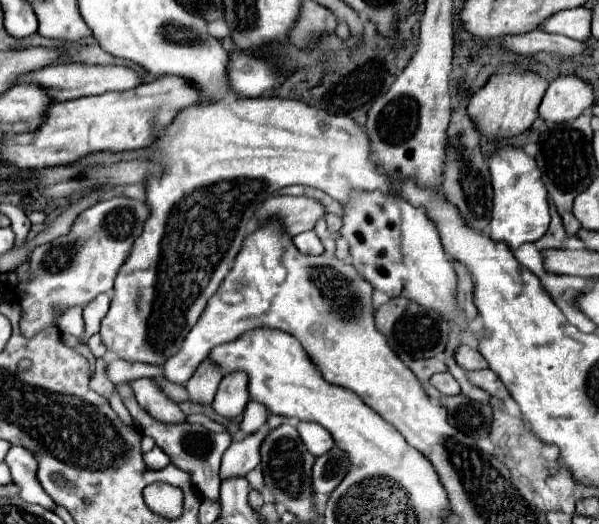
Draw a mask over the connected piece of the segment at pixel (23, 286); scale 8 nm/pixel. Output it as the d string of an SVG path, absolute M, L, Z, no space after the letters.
M112 197L108 201L100 201L96 205L92 205L90 209L82 211L72 229L68 231L68 235L62 235L46 245L40 245L32 251L30 257L30 267L32 267L32 281L21 282L16 287L16 294L19 294L19 303L22 307L22 315L20 321L20 329L26 337L36 335L36 331L42 331L44 327L54 325L54 315L56 315L56 307L58 305L80 305L80 303L90 303L96 295L100 293L110 293L114 289L114 279L116 273L120 269L120 265L124 263L124 259L128 257L128 251L134 243L134 239L140 235L144 219L148 217L148 207L142 201L134 201L128 197Z

